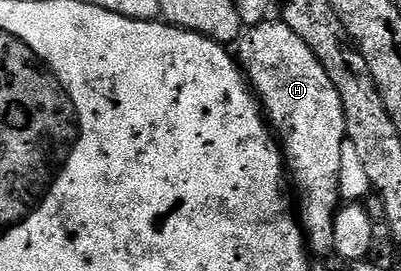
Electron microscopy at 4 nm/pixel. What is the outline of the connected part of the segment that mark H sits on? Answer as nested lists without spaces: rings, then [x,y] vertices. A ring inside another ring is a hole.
[[[268,19],[250,26],[240,36],[237,48],[237,60],[282,148],[285,168],[297,194],[297,216],[306,244],[312,254],[330,254],[335,248],[333,223],[341,205],[341,174],[345,160],[343,149],[345,153],[347,141],[347,120],[341,107],[341,95],[337,95],[337,87],[333,87],[333,79],[329,79],[325,67],[321,67],[313,51],[305,47],[305,39],[300,39],[282,19]]]

